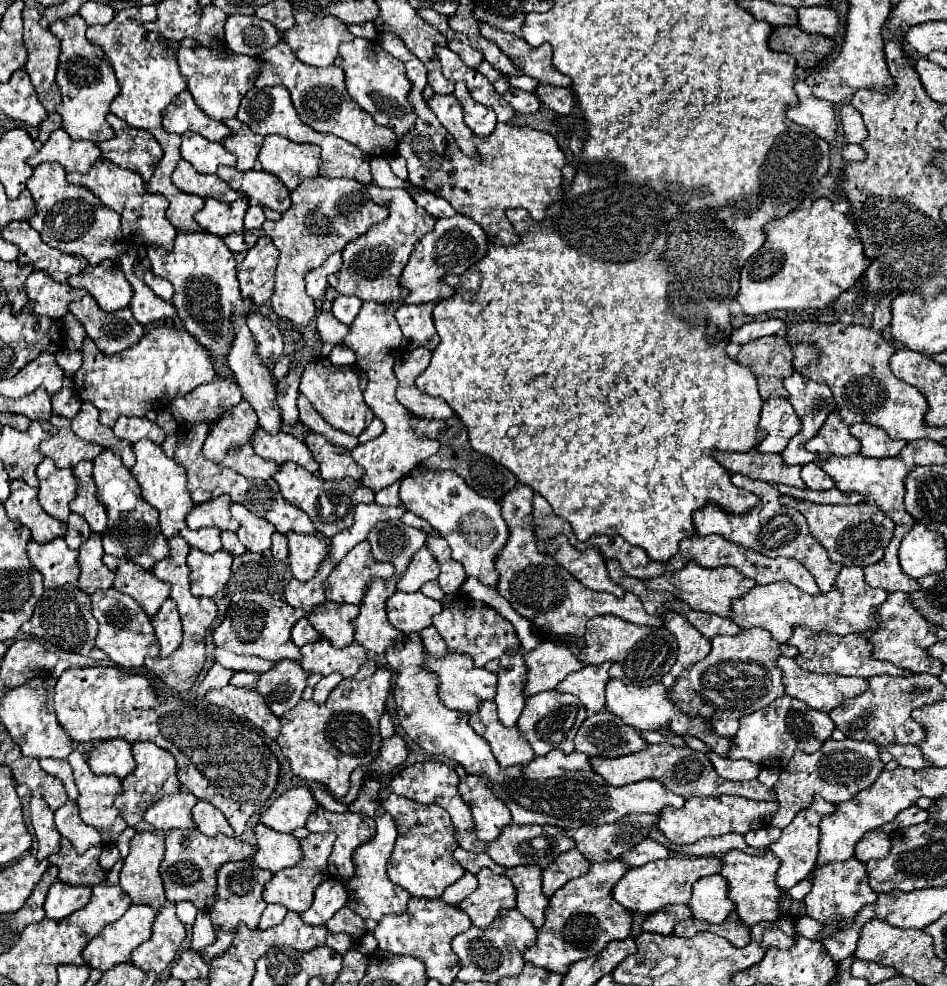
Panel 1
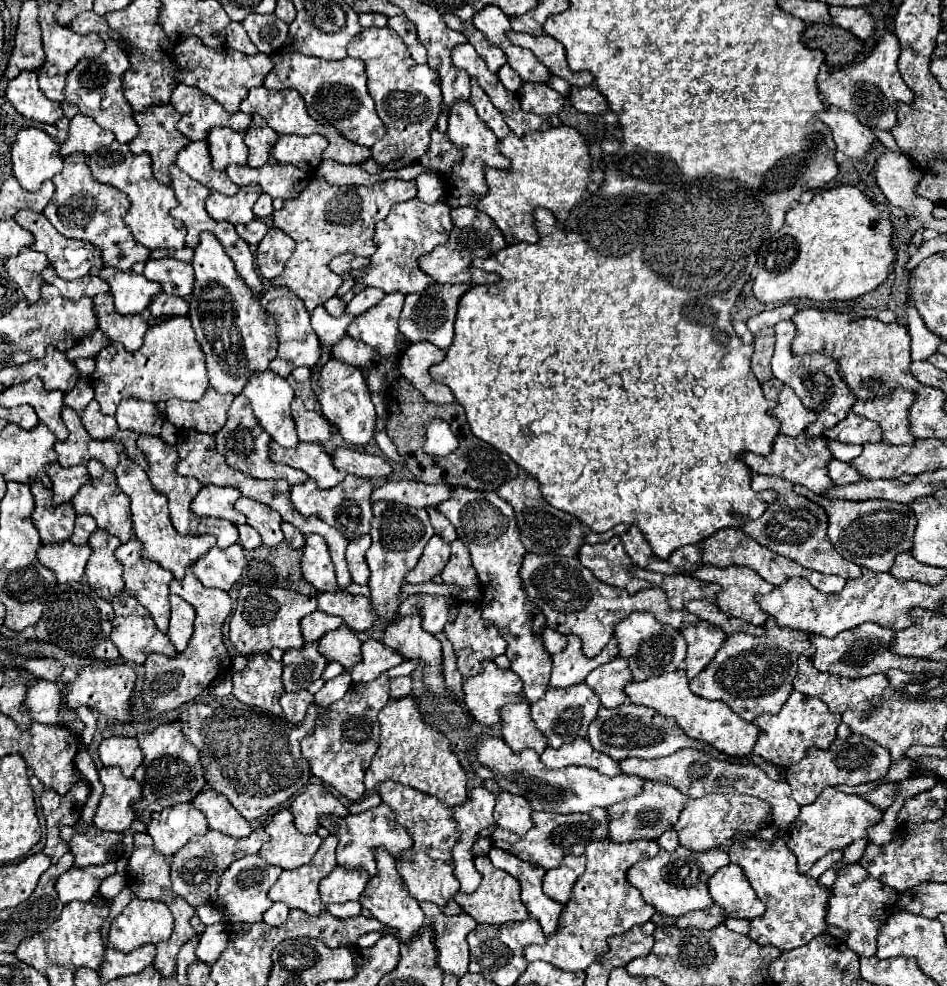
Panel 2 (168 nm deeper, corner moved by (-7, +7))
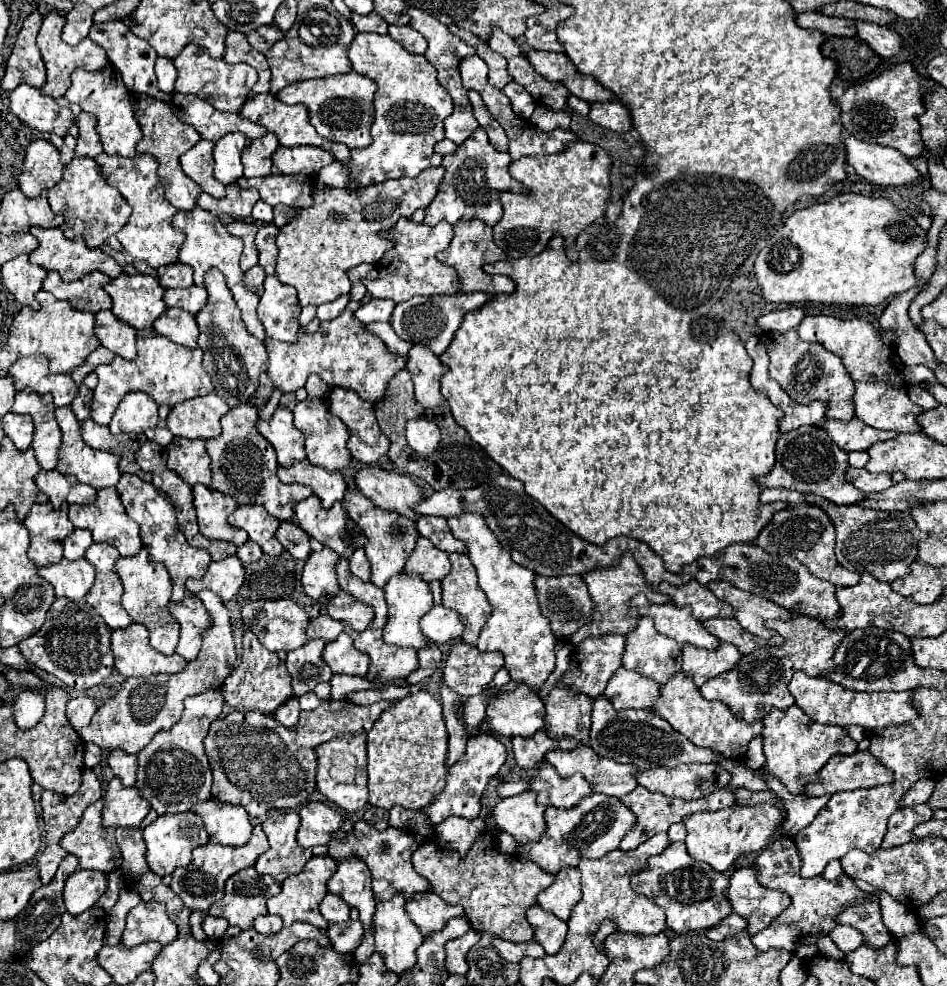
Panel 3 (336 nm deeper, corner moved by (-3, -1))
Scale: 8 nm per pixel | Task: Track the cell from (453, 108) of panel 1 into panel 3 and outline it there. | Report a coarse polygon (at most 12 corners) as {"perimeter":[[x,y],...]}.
{"perimeter":[[481,127],[441,165],[425,225],[503,215],[499,193],[525,191],[511,157]]}

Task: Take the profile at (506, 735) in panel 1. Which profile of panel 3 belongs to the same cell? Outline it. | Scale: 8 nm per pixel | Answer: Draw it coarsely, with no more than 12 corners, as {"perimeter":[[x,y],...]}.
{"perimeter":[[545,731],[515,737],[513,753],[521,769],[539,765],[547,751],[557,749]]}

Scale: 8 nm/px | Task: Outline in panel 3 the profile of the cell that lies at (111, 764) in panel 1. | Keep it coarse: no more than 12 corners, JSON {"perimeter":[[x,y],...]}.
{"perimeter":[[125,751],[107,757],[113,773],[131,787],[137,779],[137,757]]}

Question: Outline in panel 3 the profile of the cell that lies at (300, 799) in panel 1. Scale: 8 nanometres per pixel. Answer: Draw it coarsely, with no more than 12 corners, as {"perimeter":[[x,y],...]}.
{"perimeter":[[307,803],[299,815],[303,849],[327,845],[353,823],[325,803]]}

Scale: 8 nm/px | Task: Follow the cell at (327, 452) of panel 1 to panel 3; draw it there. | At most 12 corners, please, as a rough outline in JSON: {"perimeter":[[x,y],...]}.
{"perimeter":[[381,467],[357,471],[359,491],[377,507],[417,519],[425,491]]}

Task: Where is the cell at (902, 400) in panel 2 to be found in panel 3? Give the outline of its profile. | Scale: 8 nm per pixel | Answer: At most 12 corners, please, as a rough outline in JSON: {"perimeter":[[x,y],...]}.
{"perimeter":[[855,383],[855,415],[869,427],[921,431],[905,389]]}

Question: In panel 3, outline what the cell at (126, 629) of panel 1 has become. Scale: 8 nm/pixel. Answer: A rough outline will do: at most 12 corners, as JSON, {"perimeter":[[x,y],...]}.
{"perimeter":[[143,625],[111,633],[123,677],[179,673],[181,655],[161,655]]}

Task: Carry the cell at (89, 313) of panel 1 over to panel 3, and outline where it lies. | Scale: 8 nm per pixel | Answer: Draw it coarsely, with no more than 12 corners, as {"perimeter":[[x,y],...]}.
{"perimeter":[[99,311],[95,335],[127,361],[137,357],[135,329]]}

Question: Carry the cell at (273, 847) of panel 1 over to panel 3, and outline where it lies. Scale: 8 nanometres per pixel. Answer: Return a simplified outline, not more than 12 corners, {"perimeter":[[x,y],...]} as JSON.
{"perimeter":[[297,811],[263,821],[271,847],[255,869],[277,883],[297,875],[313,857],[295,839]]}

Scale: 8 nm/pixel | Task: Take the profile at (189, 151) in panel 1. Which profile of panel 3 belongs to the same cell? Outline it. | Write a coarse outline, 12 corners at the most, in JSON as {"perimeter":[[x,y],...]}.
{"perimeter":[[229,133],[215,143],[215,179],[229,185],[243,177],[247,139]]}

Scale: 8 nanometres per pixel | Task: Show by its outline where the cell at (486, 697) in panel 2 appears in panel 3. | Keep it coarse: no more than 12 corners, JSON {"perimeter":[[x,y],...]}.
{"perimeter":[[531,687],[493,695],[493,733],[531,737],[545,729],[545,707]]}

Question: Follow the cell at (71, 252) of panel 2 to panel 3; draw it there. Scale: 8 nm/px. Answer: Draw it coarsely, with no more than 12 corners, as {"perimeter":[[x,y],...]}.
{"perimeter":[[33,227],[39,247],[31,263],[57,271],[63,281],[101,271],[111,279],[123,269],[85,239]]}

